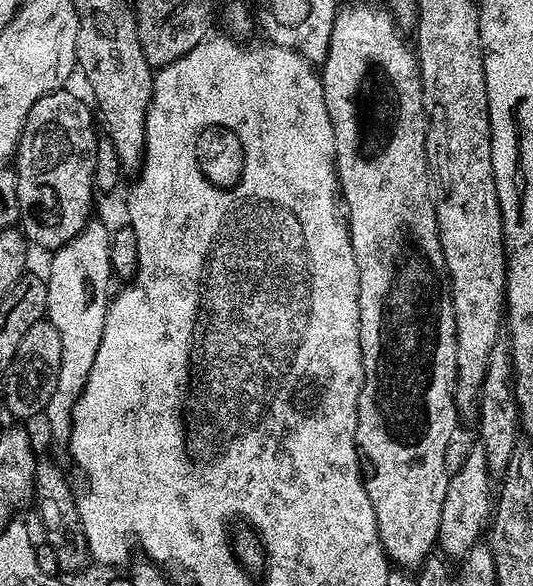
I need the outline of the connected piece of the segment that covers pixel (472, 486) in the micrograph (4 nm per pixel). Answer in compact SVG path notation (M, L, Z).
M474 444L474 447L467 452L462 467L451 473L448 492L444 496L444 512L440 512L437 549L447 559L461 560L473 546L479 545L481 538L478 537L481 534L483 537L488 526L488 519L492 514L490 481L492 481L492 475L486 463L486 453L482 451L481 445Z

